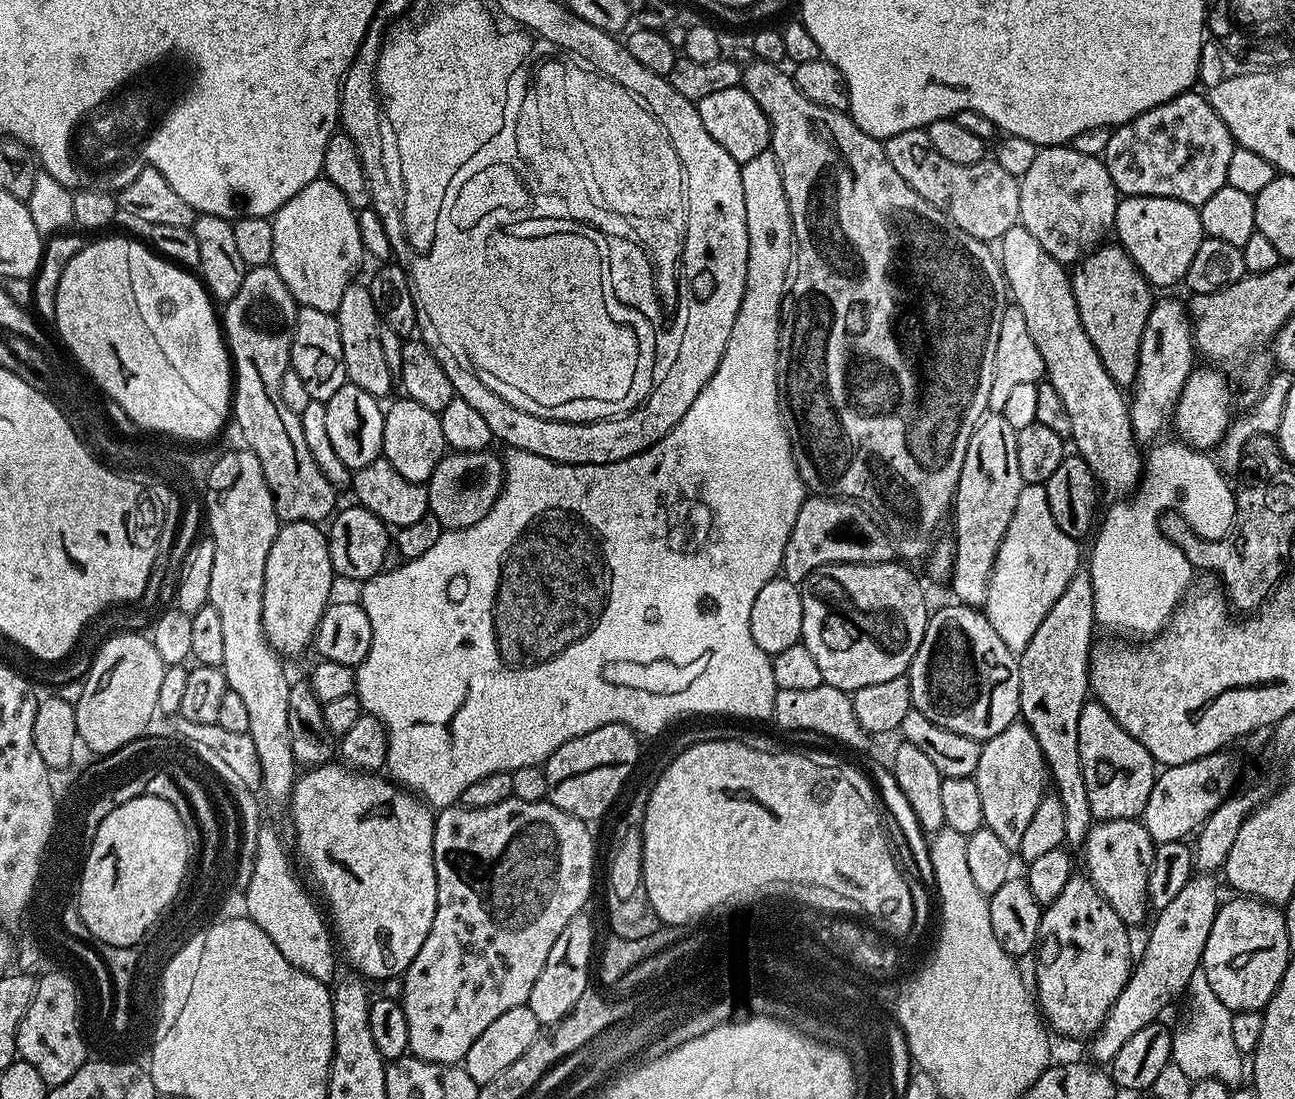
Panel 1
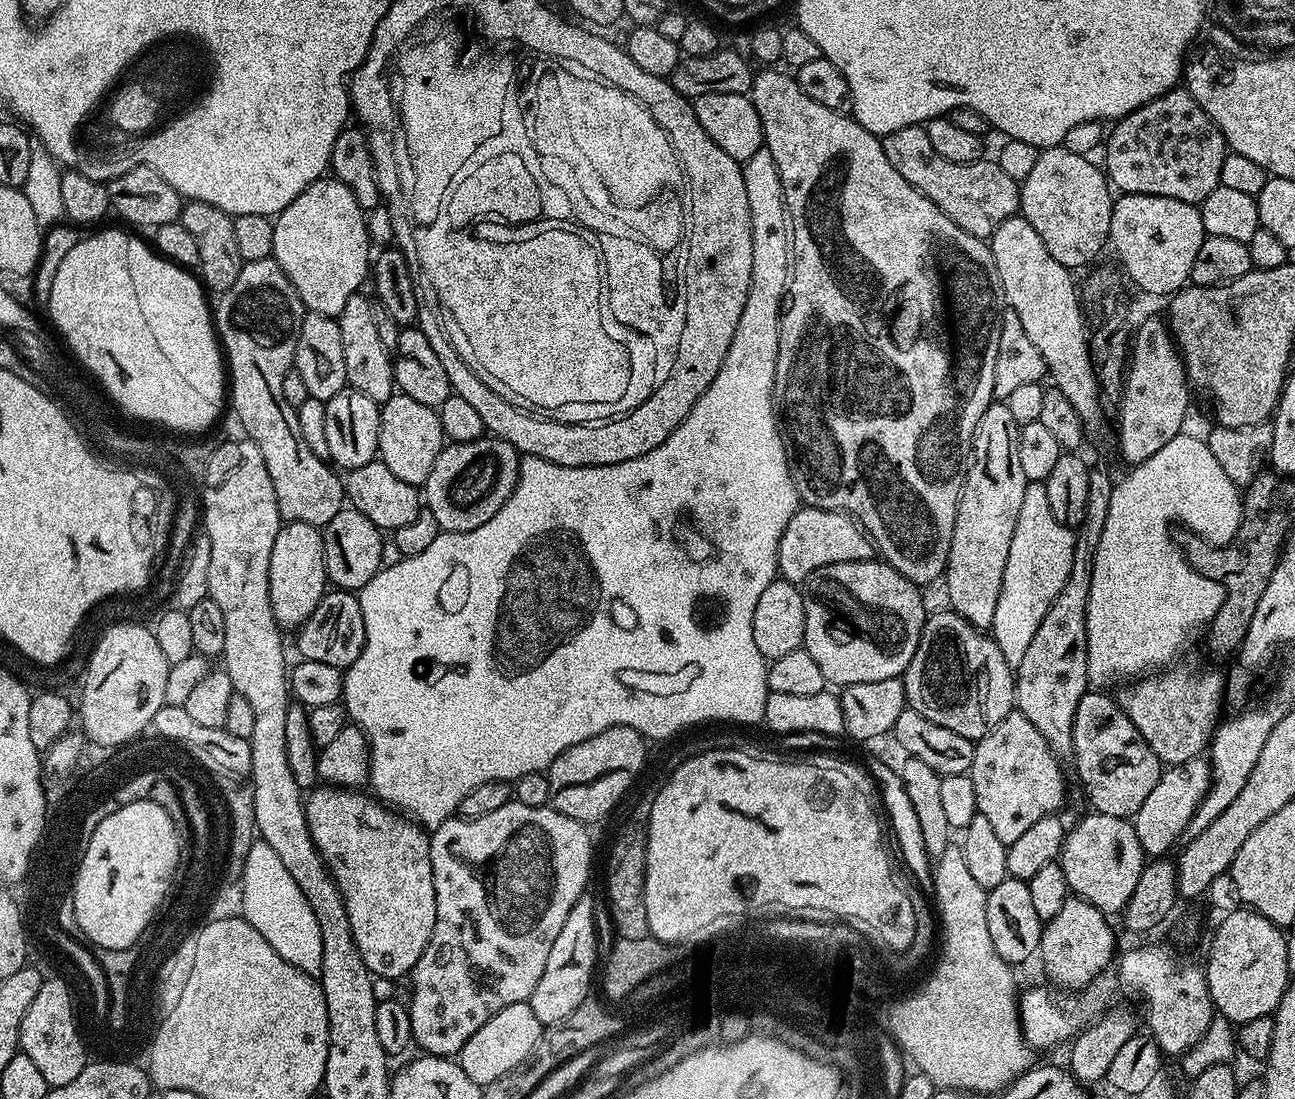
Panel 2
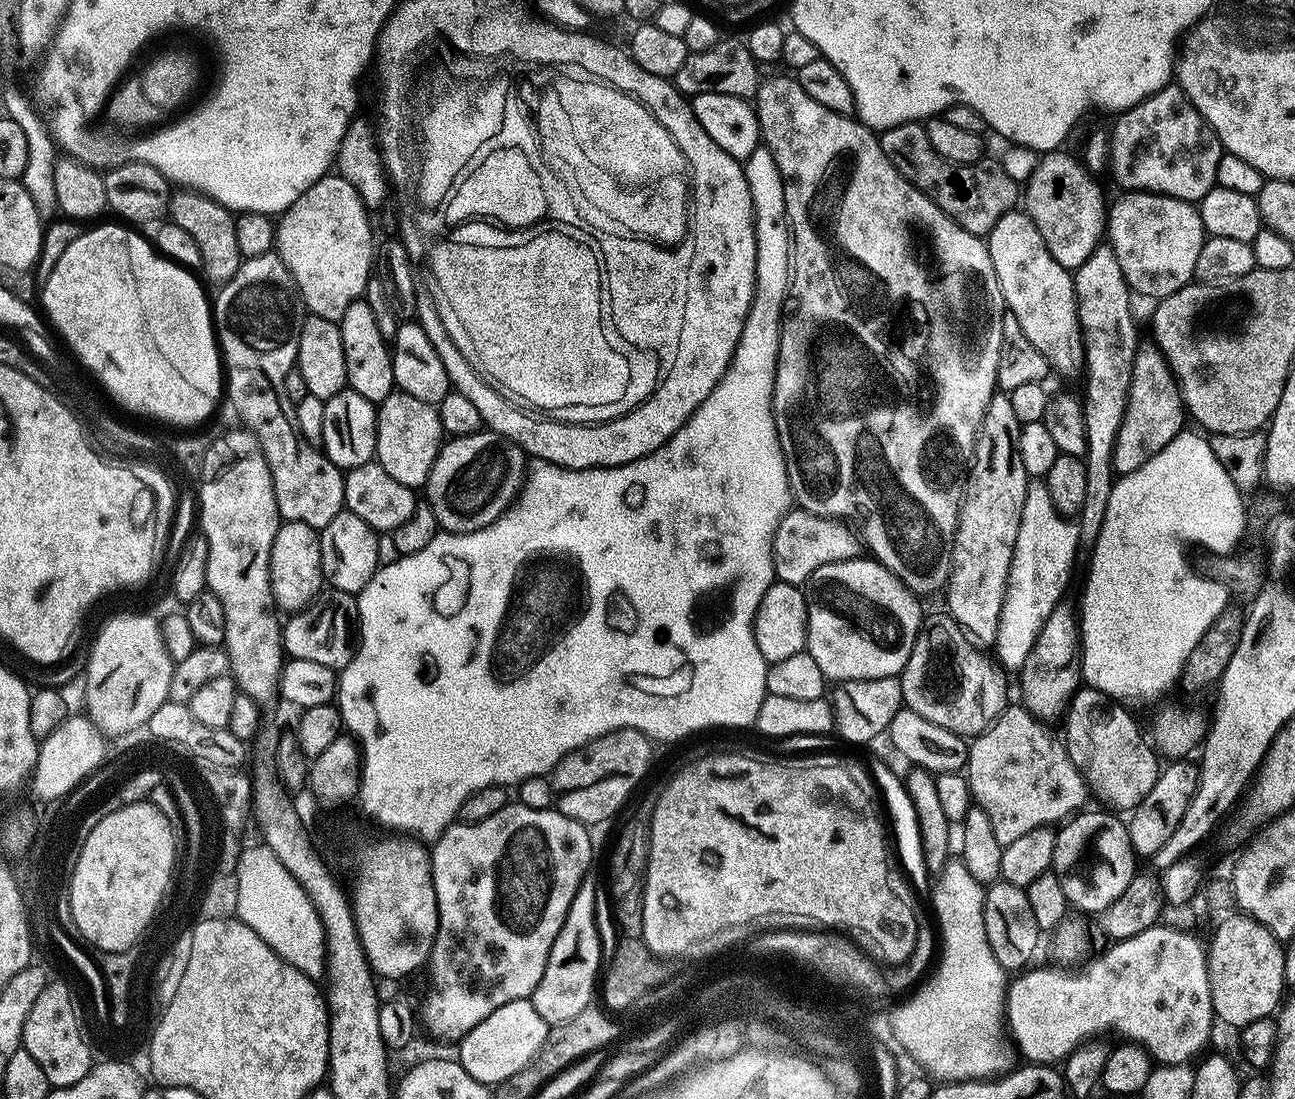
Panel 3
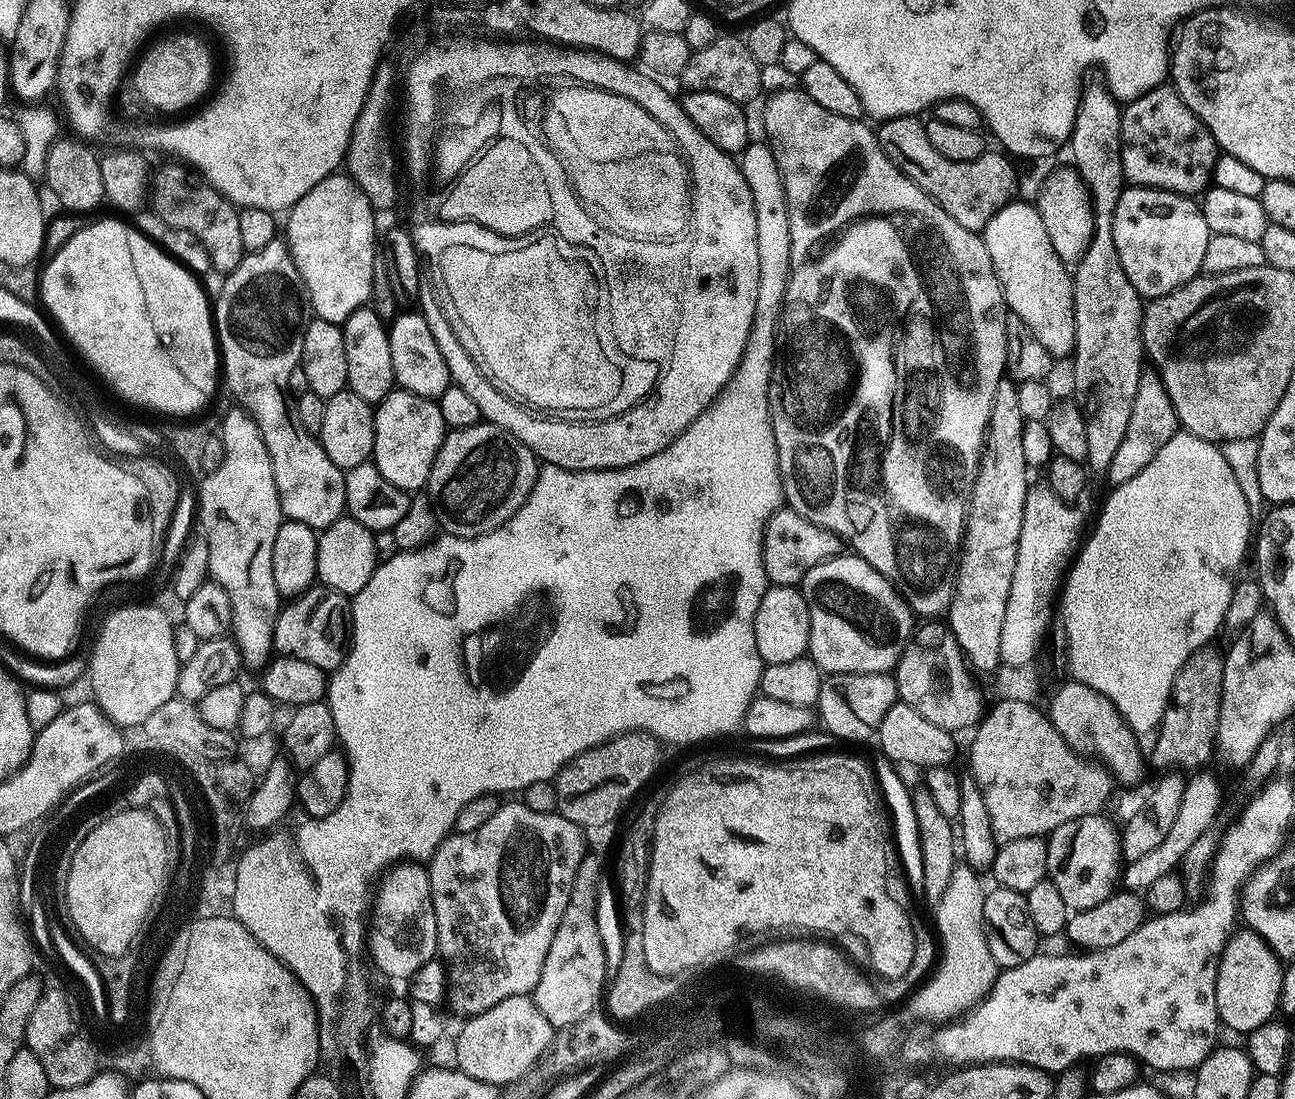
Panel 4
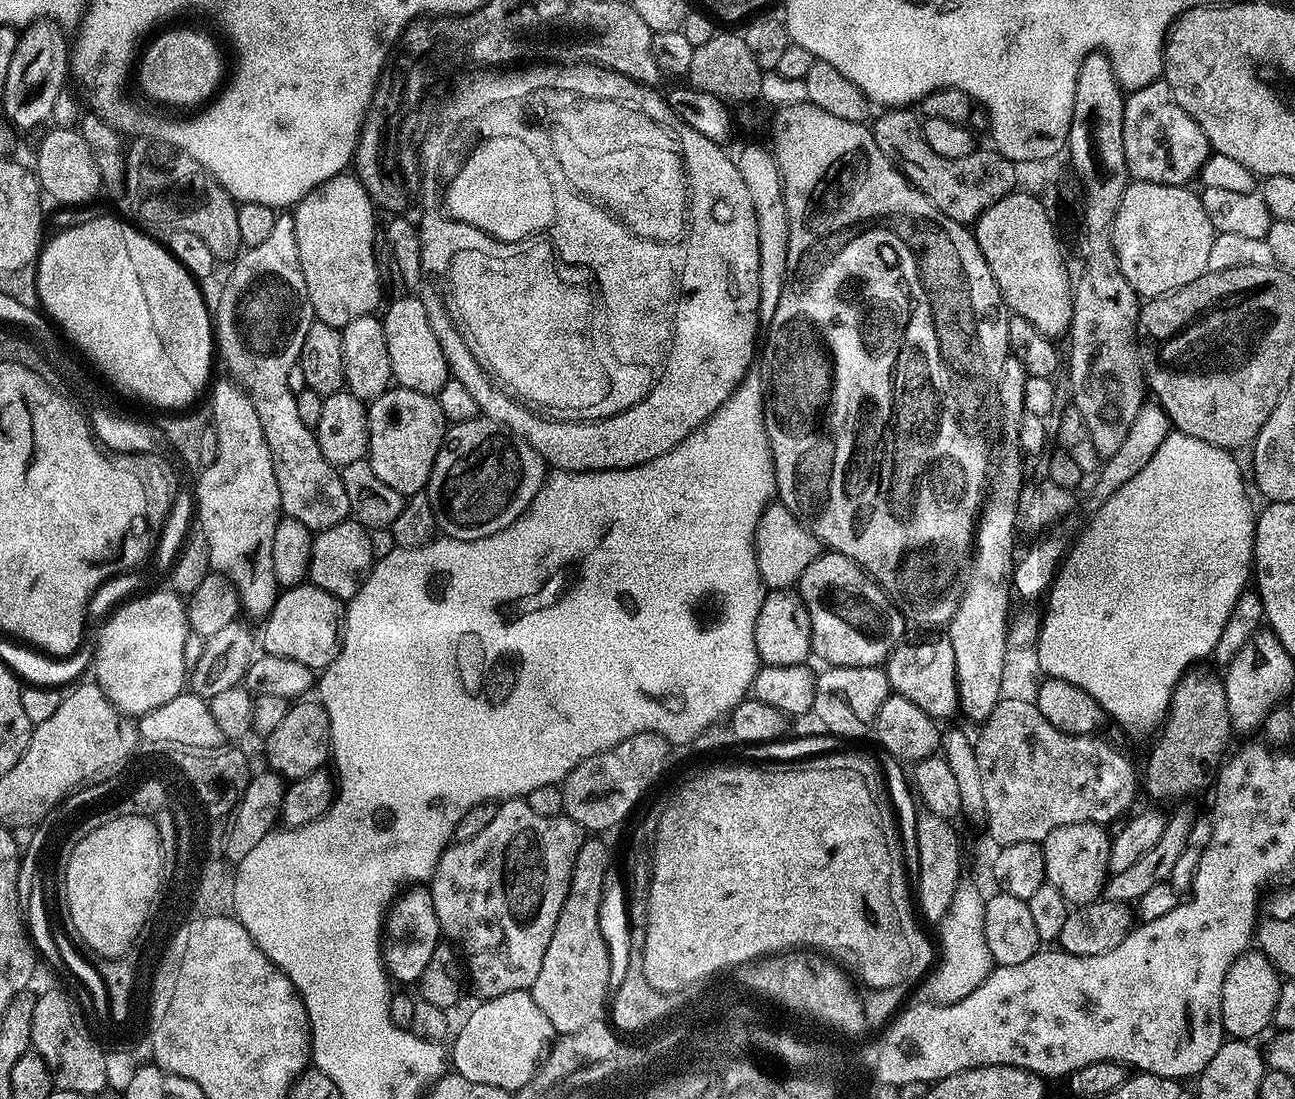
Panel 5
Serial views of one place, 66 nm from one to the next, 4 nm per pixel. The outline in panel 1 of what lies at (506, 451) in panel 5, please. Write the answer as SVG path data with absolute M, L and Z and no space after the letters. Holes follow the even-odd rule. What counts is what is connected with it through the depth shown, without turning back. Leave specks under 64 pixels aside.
M492 450L483 452L454 452L449 451L434 466L434 474L426 482L428 489L428 511L434 518L438 518L441 529L451 530L474 526L474 522L482 522L486 514L490 514L490 506L500 496L504 487L504 466L499 455L495 456Z

